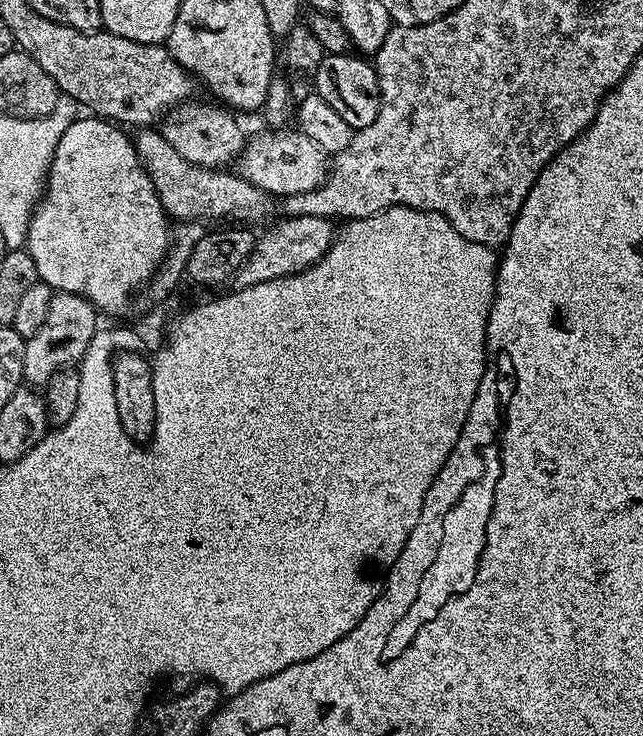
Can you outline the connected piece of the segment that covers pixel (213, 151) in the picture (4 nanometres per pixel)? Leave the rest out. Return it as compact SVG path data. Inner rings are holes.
M211 102L212 104L190 103L177 103L169 107L172 109L168 113L167 111L163 113L164 121L162 121L162 116L158 130L166 138L166 142L170 142L170 146L174 146L174 150L178 150L178 154L182 154L186 162L199 164L202 168L211 169L219 165L216 164L219 160L228 160L232 155L233 159L246 140L245 133L240 133L239 122L232 117L235 115L227 107L216 102Z

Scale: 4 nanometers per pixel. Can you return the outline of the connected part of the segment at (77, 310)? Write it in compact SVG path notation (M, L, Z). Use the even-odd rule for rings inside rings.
M53 291L50 310L46 313L46 322L42 330L38 330L38 334L27 337L24 341L25 379L44 386L55 371L81 361L86 354L87 346L90 345L90 340L94 338L98 329L96 315L98 315L98 309L87 296L79 292Z

